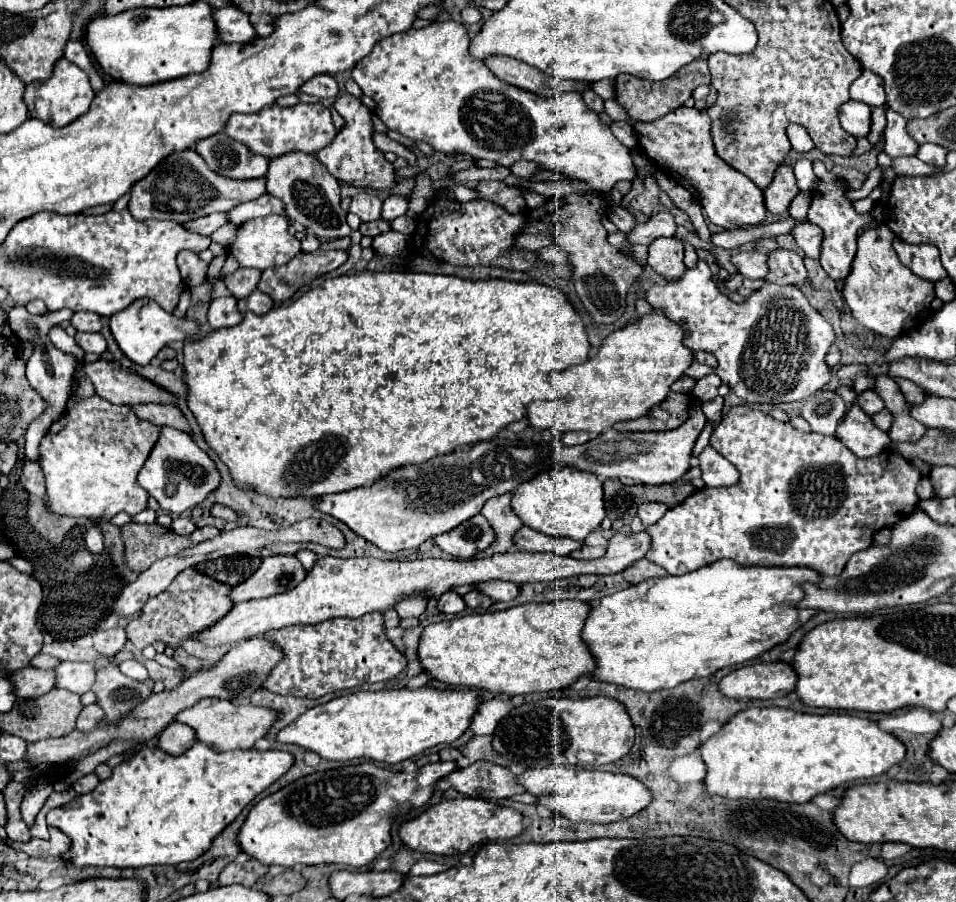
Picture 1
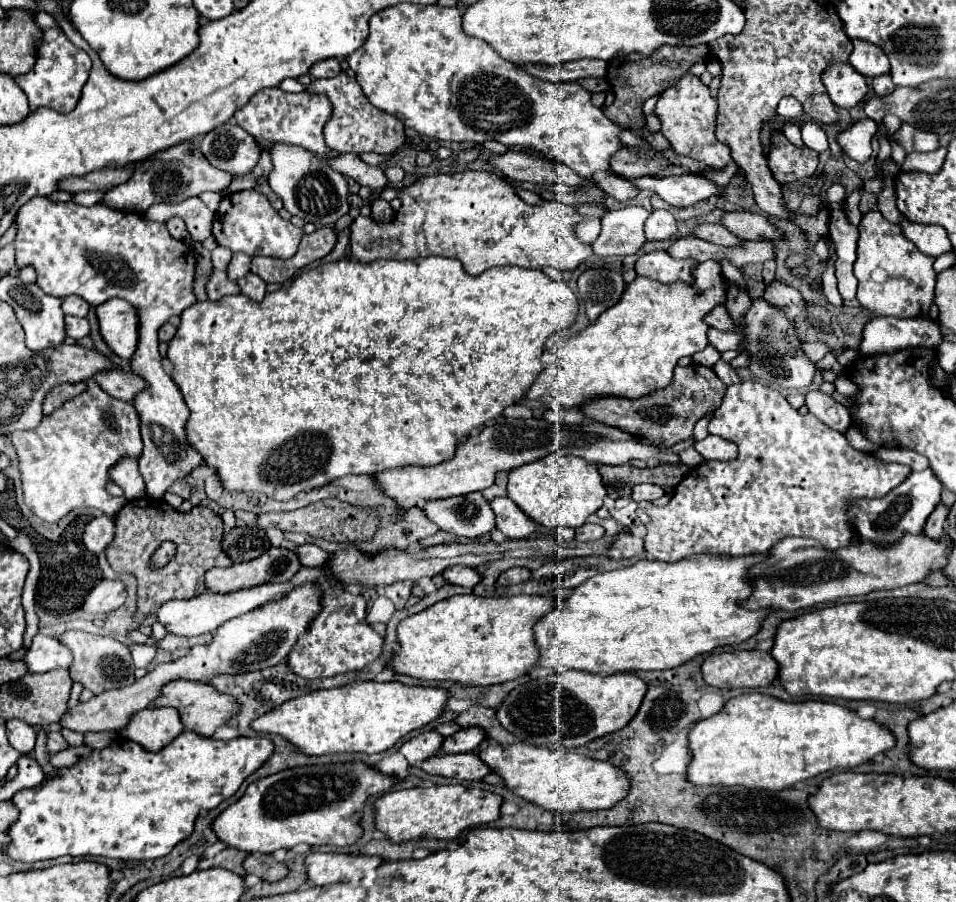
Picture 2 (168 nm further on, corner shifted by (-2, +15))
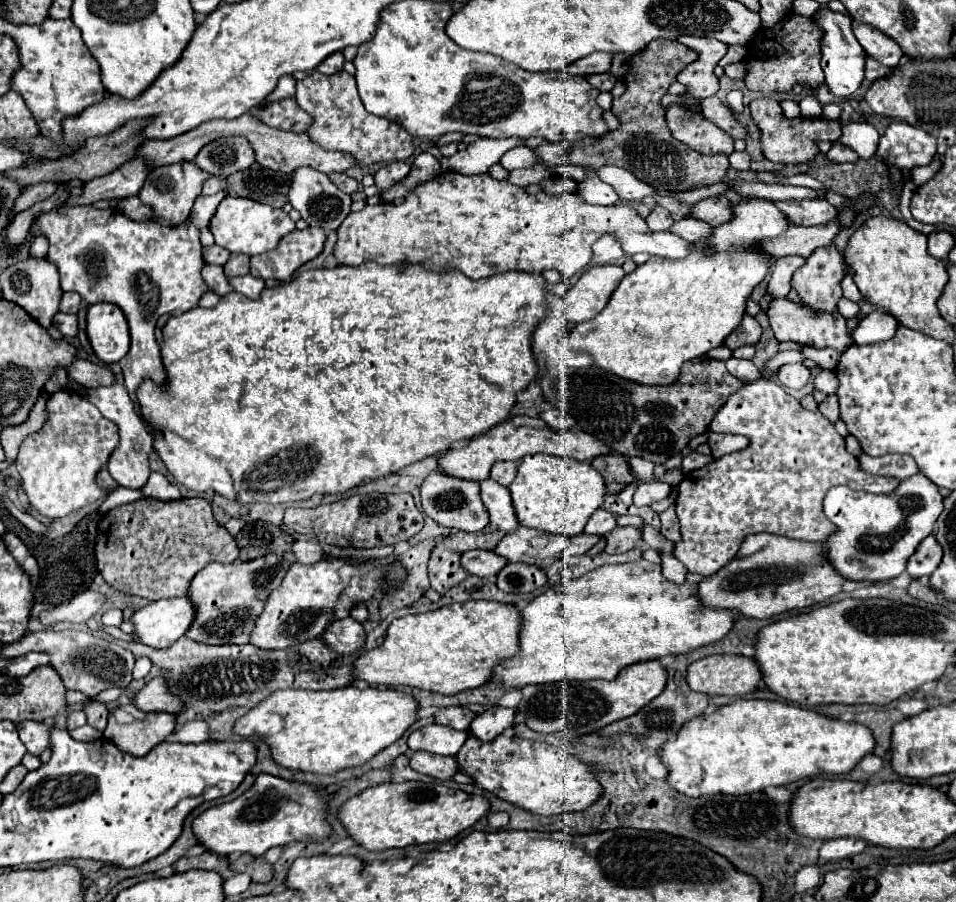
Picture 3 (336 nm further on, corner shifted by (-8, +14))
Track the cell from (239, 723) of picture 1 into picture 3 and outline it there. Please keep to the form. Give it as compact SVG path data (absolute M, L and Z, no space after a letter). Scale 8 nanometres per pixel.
M163 678L149 680L133 698L133 704L143 712L179 712L179 706L183 704L179 698L175 698Z

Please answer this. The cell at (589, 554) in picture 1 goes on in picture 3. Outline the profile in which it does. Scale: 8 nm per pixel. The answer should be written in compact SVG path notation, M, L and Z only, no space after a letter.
M603 508L595 510L595 514L591 514L587 526L585 526L585 532L587 534L599 534L599 536L605 536L609 534L613 528L617 526L615 522L615 516Z

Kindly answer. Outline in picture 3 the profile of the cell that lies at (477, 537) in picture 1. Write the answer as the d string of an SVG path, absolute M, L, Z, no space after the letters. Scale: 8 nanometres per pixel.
M435 468L421 486L421 504L427 516L447 528L459 528L463 532L481 532L489 524L489 514L479 496L479 482L467 482L463 478L451 478Z

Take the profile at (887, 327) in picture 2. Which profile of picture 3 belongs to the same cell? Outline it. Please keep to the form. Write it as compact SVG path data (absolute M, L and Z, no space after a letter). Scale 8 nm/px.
M873 310L867 316L863 316L855 328L855 332L851 332L851 338L857 344L873 344L873 342L883 342L887 338L891 338L897 330L897 320L883 312L883 310Z

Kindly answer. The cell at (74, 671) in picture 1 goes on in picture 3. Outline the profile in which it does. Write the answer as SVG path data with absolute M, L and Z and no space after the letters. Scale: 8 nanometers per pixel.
M33 652L33 654L23 654L23 656L17 656L17 658L9 660L5 672L11 674L11 676L25 676L25 674L29 674L35 666L43 666L43 664L47 664L47 662L49 662L49 656L47 656L47 654L37 654L37 652Z

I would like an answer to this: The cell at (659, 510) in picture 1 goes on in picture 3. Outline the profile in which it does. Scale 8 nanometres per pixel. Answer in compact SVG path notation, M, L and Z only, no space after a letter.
M651 480L645 484L639 484L635 494L633 494L633 504L635 506L649 506L653 502L659 502L671 494L671 486L661 480Z

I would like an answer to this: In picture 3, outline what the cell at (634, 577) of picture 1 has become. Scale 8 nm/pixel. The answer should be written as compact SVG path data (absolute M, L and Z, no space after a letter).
M617 526L611 534L605 536L605 540L607 540L605 546L607 554L621 554L635 548L635 544L641 540L641 532L633 526Z

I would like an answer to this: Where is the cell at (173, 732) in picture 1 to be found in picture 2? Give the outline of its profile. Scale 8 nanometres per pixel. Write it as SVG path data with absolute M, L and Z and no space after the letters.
M153 707L139 711L119 735L137 741L147 751L159 751L169 745L185 729L181 715L169 707Z

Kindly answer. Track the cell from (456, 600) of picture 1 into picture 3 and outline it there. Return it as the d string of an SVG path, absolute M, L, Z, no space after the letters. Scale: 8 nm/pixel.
M469 550L461 556L461 564L469 574L475 576L495 576L505 564L505 558L499 558L499 554L491 550Z

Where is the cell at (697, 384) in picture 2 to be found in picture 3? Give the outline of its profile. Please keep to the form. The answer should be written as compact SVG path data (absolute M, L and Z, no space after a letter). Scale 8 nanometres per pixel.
M711 360L707 364L683 364L681 376L671 386L639 386L637 382L615 378L615 374L607 374L597 366L581 368L561 376L545 374L541 378L541 392L545 400L575 418L581 430L595 434L595 438L599 438L617 454L641 456L655 464L663 464L667 458L679 454L691 438L705 434L709 430L711 418L741 386L743 382L731 376L725 368L725 362L721 360Z

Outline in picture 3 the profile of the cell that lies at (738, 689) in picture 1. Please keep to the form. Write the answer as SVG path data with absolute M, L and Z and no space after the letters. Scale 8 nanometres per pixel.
M707 656L687 668L687 684L709 696L743 696L753 692L761 680L755 666L753 658L745 656Z

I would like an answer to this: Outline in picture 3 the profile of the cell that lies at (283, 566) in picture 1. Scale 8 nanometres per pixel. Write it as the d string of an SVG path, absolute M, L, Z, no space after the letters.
M267 554L249 562L233 564L207 564L191 580L187 598L195 606L195 622L187 630L187 638L203 644L247 644L251 640L251 630L255 628L255 618L263 612L263 602L281 584L289 562L275 554Z

